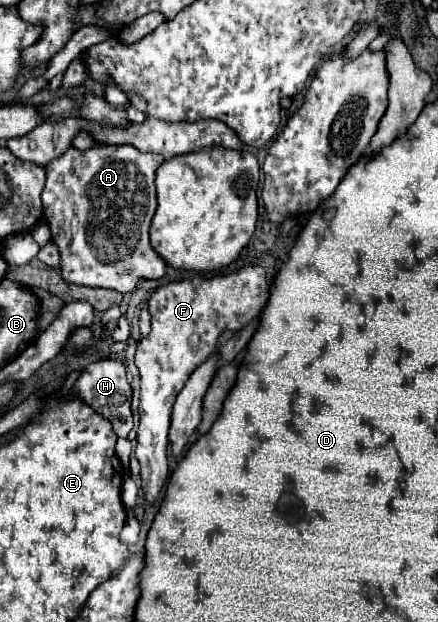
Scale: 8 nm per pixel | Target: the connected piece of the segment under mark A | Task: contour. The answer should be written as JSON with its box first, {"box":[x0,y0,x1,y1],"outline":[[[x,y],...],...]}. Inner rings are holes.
{"box":[42,145,168,293],"outline":[[[104,145],[86,151],[72,147],[62,157],[48,163],[48,179],[42,191],[44,219],[50,225],[52,241],[60,247],[60,269],[64,281],[130,293],[136,289],[140,279],[160,279],[166,275],[168,265],[160,255],[156,255],[156,251],[152,251],[152,243],[148,239],[150,223],[156,213],[154,179],[162,161],[162,155],[142,153],[132,145]]]}

